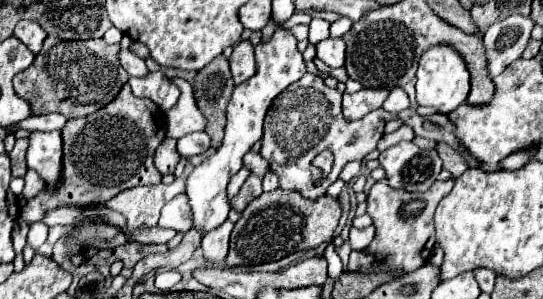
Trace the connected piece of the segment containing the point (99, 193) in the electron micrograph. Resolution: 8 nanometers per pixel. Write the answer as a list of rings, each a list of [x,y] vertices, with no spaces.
[[[126,84],[120,94],[96,114],[66,122],[66,126],[62,128],[64,182],[60,184],[60,190],[56,190],[56,194],[42,190],[20,210],[20,217],[24,222],[32,224],[40,220],[50,208],[104,204],[126,188],[160,184],[162,174],[154,168],[152,156],[164,136],[166,130],[160,108],[154,102],[136,98]]]

